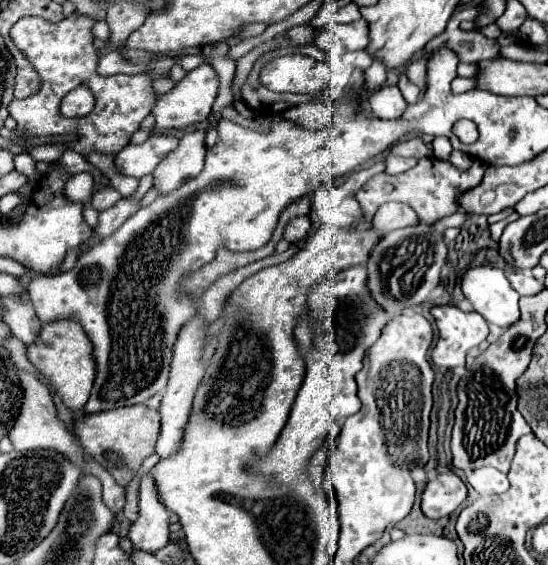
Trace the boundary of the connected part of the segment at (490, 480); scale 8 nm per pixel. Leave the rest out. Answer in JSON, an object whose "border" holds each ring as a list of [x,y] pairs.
{"border":[[[477,468],[467,476],[467,482],[477,490],[477,492],[487,492],[487,494],[501,494],[509,490],[509,480],[507,474],[499,472],[497,468]]]}

